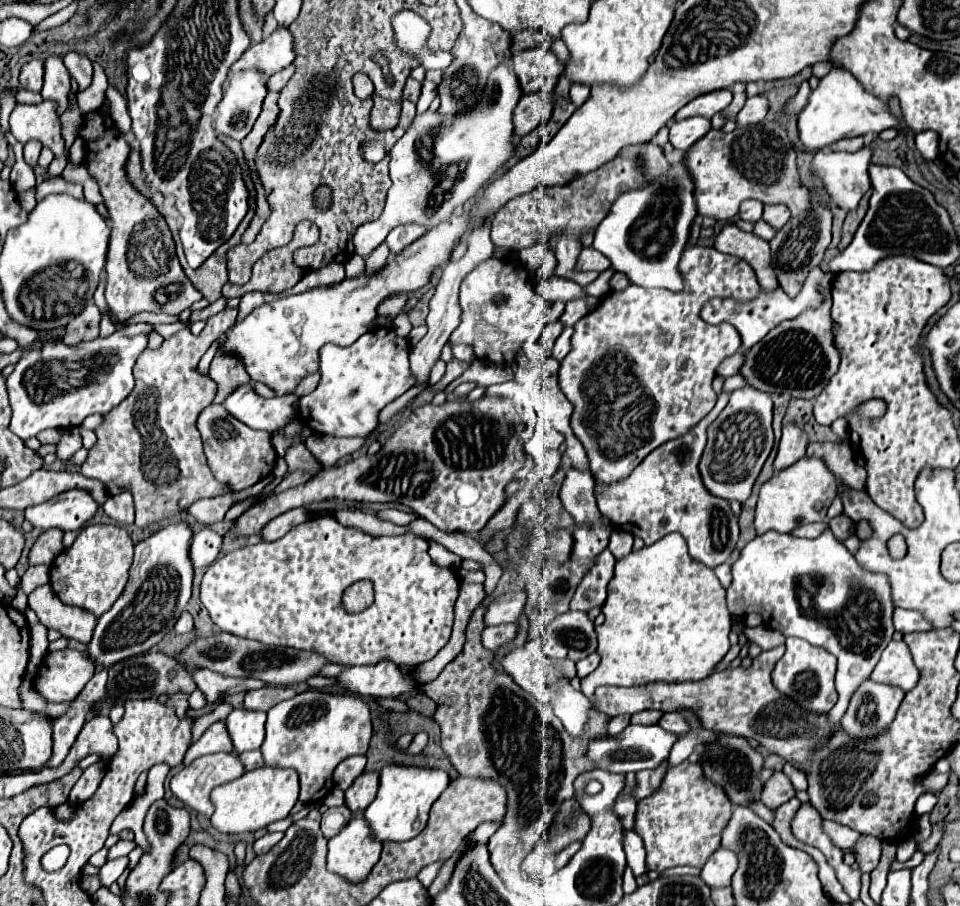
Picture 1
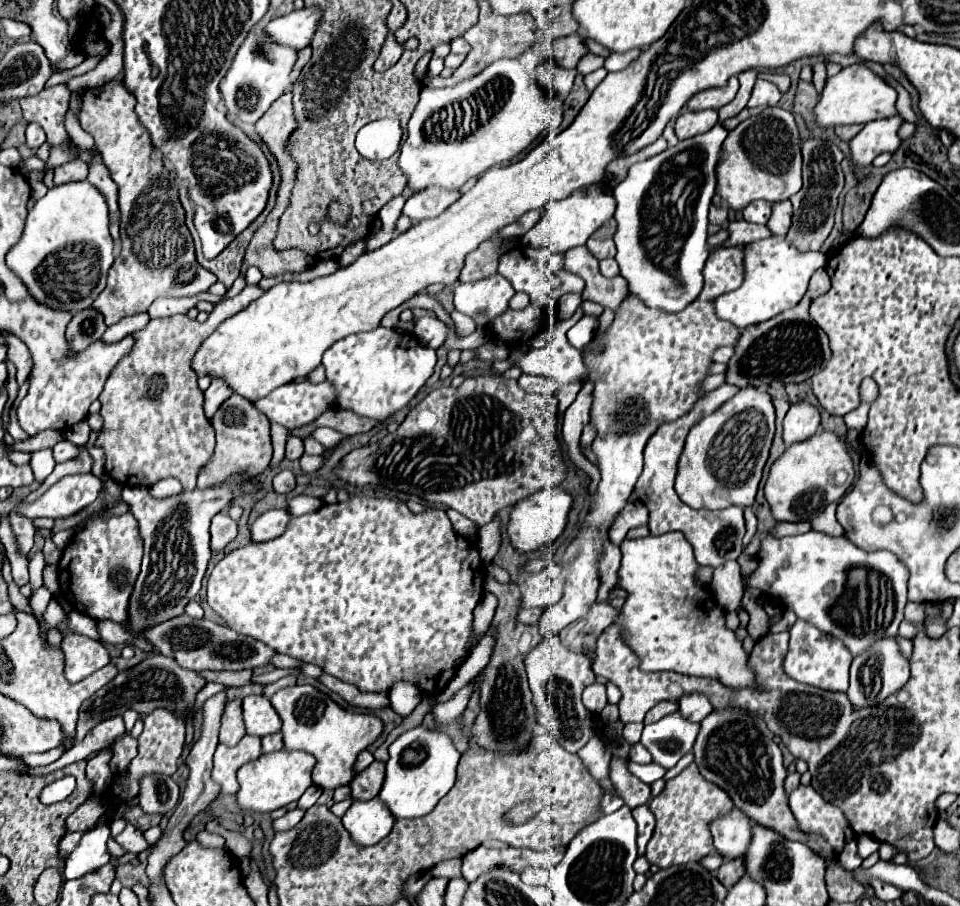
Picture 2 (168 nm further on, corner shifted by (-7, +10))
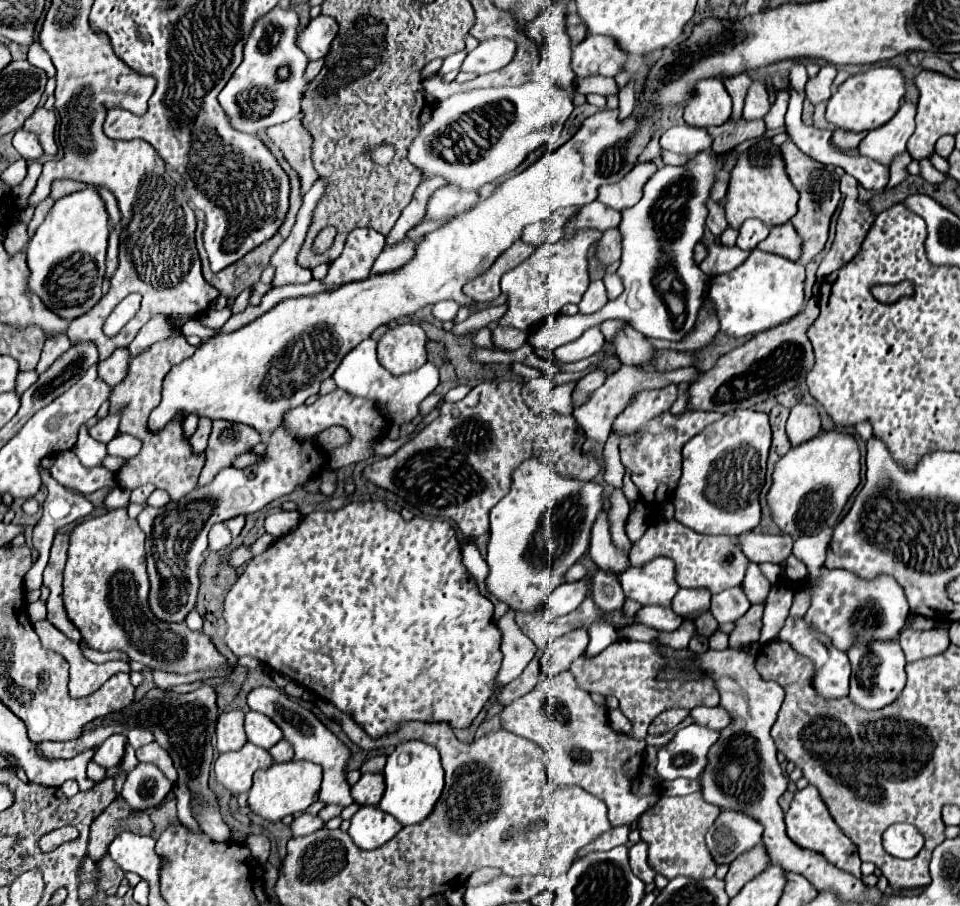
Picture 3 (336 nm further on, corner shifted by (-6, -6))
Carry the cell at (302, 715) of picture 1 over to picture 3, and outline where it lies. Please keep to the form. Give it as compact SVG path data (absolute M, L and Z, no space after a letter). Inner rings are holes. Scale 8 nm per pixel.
M255 688L247 696L247 704L251 710L261 712L269 716L283 732L283 738L293 746L295 758L293 760L307 760L315 762L323 768L323 784L319 792L319 800L323 804L339 804L339 806L349 806L353 802L351 798L351 786L347 782L347 764L351 758L351 750L347 744L343 744L311 710L303 708L295 700L291 700L285 692L275 690L275 688Z

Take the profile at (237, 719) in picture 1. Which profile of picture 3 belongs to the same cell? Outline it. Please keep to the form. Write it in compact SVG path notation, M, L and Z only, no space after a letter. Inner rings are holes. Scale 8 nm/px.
M249 712L245 716L245 732L251 744L261 746L265 750L275 746L283 738L281 730L265 714L259 714L259 712Z

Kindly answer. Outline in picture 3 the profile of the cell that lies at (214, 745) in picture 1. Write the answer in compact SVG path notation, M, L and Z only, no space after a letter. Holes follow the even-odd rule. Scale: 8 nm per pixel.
M241 710L223 712L217 720L217 750L219 752L235 752L245 746L245 730L243 730L245 714Z

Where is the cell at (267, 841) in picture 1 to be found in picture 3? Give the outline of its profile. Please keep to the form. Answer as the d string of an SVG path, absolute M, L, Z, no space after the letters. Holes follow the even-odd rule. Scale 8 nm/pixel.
M303 814L303 816L299 816L299 818L295 818L291 822L291 834L293 834L293 838L313 834L319 828L323 828L323 822L317 816L309 816L309 814Z

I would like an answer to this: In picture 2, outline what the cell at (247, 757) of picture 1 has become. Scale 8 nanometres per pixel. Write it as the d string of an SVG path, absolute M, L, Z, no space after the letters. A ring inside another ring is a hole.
M280 732L262 738L262 750L264 752L276 752L276 750L282 750L282 748L284 748L284 742L282 742L282 734Z

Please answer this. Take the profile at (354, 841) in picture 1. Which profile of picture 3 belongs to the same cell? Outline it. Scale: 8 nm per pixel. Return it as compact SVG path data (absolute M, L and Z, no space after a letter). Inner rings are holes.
M361 806L351 818L349 836L363 850L375 850L389 842L403 826L375 806Z

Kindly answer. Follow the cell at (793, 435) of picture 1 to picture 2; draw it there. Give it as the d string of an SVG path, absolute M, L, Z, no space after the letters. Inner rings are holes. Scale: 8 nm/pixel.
M808 402L792 404L784 418L784 444L790 446L794 442L806 440L818 430L820 410Z

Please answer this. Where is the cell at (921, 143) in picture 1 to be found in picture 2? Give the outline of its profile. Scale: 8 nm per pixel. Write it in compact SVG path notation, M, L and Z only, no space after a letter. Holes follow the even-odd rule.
M854 64L842 68L836 76L826 80L826 88L816 106L816 116L820 126L838 126L838 124L866 124L870 120L880 120L896 114L896 90L874 74L864 64Z

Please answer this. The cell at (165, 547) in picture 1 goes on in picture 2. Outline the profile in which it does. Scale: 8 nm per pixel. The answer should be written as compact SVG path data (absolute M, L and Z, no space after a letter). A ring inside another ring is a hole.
M240 474L230 476L226 482L200 490L184 490L178 496L170 498L152 498L146 486L124 488L122 500L130 504L130 512L140 524L140 536L144 540L144 558L142 572L134 584L130 612L132 620L128 622L128 632L140 636L140 628L148 624L158 624L158 620L170 620L172 616L184 614L186 604L200 592L200 584L210 562L210 520L214 514L222 512L230 502L244 494L254 494L260 490L260 484L254 484L252 478Z

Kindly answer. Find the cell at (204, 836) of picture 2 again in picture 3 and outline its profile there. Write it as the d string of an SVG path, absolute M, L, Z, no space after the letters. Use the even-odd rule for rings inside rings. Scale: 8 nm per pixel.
M177 783L174 785L172 791L175 794L177 801L177 816L179 821L189 828L191 832L203 832L201 826L199 826L198 822L192 815L190 807L191 795L187 786L185 786L185 784Z

